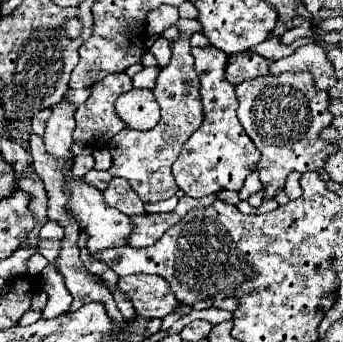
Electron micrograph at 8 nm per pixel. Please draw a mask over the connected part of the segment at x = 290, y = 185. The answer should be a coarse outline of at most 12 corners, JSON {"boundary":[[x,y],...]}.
{"boundary":[[298,173],[286,179],[284,189],[290,199],[302,193]]}

